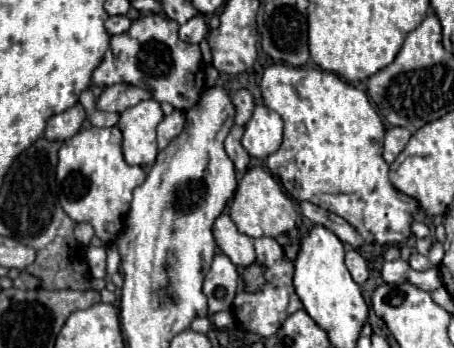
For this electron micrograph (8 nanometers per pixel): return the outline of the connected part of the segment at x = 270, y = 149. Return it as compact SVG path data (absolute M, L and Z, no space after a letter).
M260 105L244 127L242 147L248 151L248 155L266 159L268 155L278 151L282 143L282 127L282 117L266 105Z

